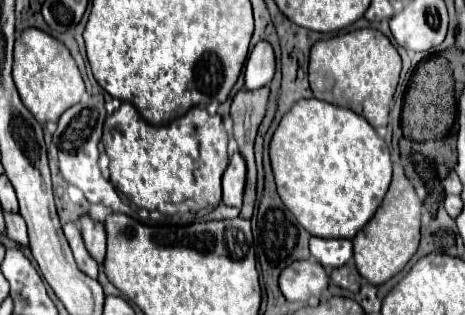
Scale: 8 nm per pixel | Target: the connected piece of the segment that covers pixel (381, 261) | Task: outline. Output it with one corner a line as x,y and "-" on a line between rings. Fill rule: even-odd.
393,166
393,182
385,194
379,210
373,218
359,230
353,238
353,260
359,274
369,284
383,284
405,268
409,258
419,246
419,218
421,218
421,200
417,198
413,184
405,178
401,166

